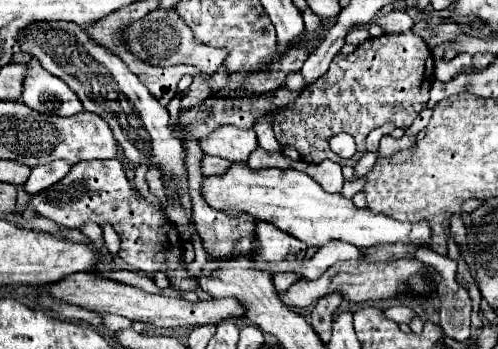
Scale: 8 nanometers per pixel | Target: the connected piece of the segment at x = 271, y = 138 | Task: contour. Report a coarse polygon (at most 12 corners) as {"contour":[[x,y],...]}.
{"contour":[[271,116],[259,118],[253,130],[265,152],[283,146],[271,130]]}

